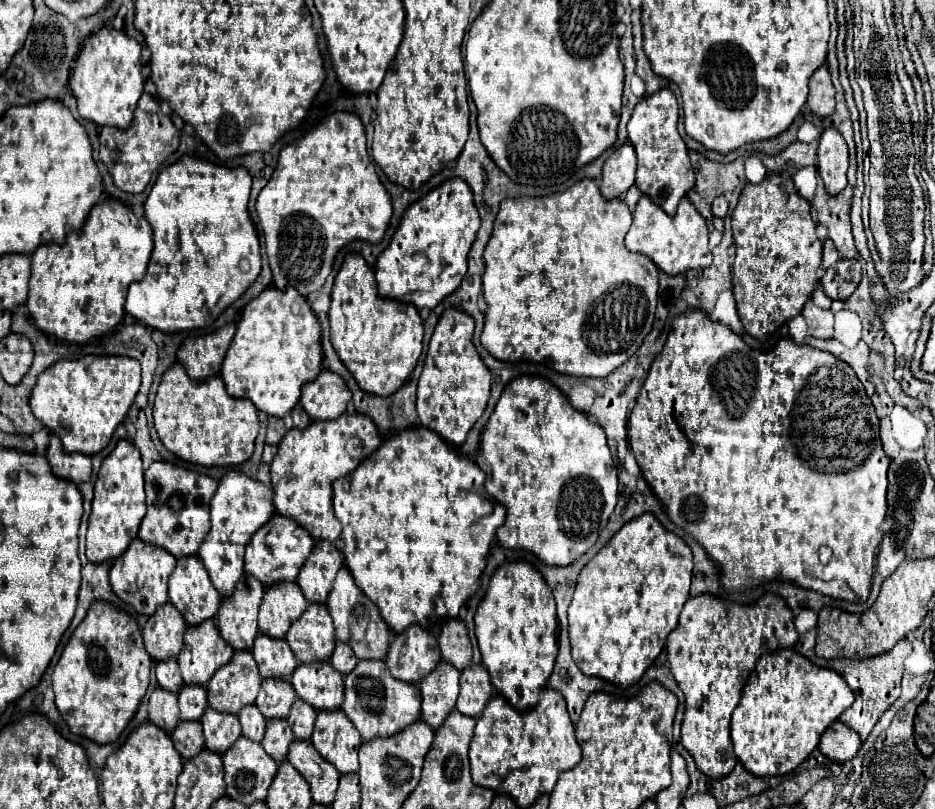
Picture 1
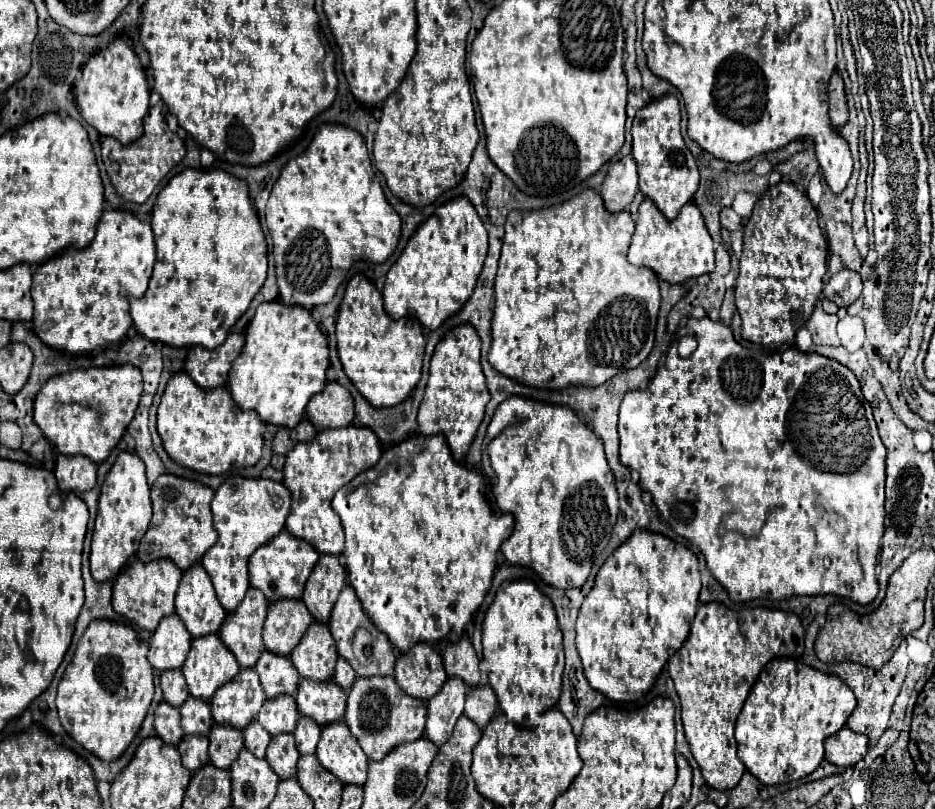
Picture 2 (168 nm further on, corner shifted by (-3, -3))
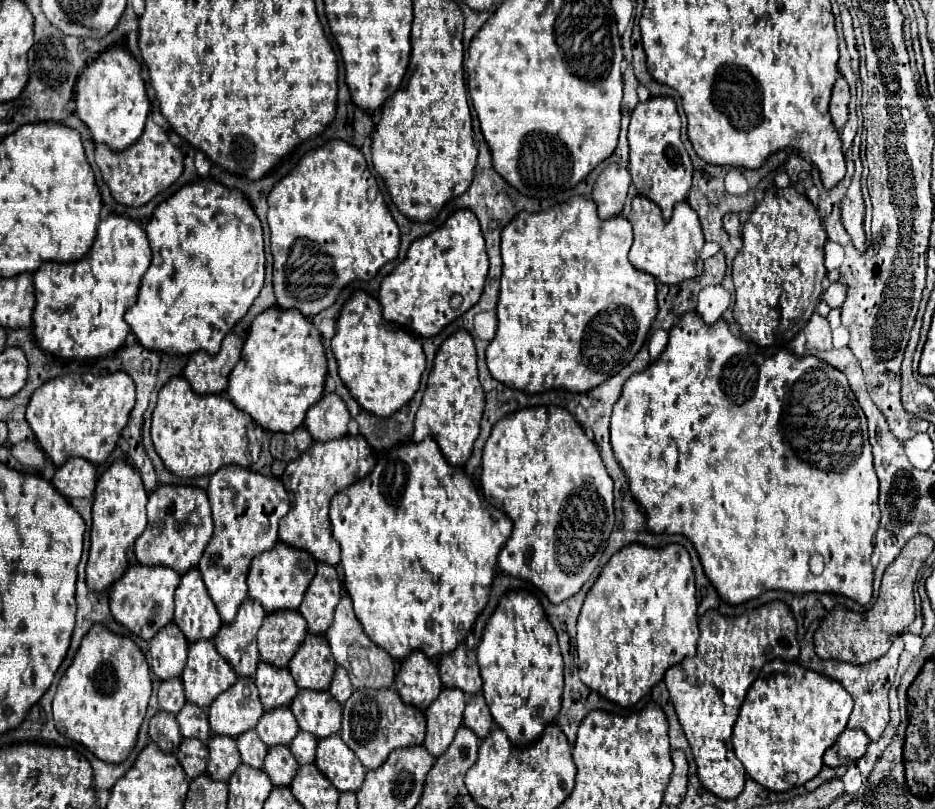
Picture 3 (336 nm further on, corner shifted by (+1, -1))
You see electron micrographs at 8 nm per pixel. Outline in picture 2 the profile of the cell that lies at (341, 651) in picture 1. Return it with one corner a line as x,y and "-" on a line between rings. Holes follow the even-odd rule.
338,658
338,662
336,662
334,682
336,682
342,690
350,690
352,684
354,684
354,680
356,680
356,672
352,670
352,666
350,666
346,660

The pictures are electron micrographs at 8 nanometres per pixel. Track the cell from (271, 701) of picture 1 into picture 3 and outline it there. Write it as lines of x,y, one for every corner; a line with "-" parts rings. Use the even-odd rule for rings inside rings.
278,706
274,710
268,710
262,714
256,732
260,740
266,746
276,746
276,744
290,744
292,738
298,734
298,722
288,706

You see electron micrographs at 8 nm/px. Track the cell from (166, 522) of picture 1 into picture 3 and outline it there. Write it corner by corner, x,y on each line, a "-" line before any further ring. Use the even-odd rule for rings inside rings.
160,484
148,500
148,526
136,540
134,552
142,566
168,566
178,574
194,568
212,538
212,516
208,494
194,486

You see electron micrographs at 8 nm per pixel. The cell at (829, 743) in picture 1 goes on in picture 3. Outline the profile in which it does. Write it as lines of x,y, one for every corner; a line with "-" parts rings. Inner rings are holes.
846,728
836,738
834,746
824,752
824,764
832,766
832,768
852,764
852,762
856,762
858,758
864,756
866,748
868,748
868,740
866,740
864,730
850,730
850,728

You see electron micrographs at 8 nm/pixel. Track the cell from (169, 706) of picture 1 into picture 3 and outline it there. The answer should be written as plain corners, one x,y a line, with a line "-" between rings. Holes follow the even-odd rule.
162,710
150,718
148,734
164,752
176,752
176,746
182,740
182,734
180,734
180,728
176,724
174,714
168,714

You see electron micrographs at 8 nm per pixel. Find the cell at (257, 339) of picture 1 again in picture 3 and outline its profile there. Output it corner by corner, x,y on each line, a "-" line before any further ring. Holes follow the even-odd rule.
272,306
258,314
248,330
242,358
234,366
228,376
228,398
234,402
236,408
244,410
252,416
256,424
270,432
292,432
296,426
304,422
306,410
318,402
324,394
324,378
326,378
326,356
322,346
322,336
316,326
300,314
300,310
282,310

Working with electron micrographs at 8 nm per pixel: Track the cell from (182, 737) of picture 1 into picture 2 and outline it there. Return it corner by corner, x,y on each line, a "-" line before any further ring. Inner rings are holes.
186,734
182,738
182,742
178,744
178,752
182,756
182,764
190,772
196,772
198,768
204,768
206,764
210,764
210,758
208,758
208,738
206,736

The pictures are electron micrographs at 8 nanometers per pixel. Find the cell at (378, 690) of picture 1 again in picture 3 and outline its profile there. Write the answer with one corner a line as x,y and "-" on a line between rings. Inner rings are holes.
360,688
344,702
344,718
340,736
348,748
360,758
366,770
378,768
394,748
422,744
426,734
424,712
416,706
408,706
392,688

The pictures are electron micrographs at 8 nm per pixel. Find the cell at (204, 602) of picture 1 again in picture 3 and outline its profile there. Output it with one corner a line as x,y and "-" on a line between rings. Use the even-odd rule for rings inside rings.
190,568
176,588
174,622
188,642
210,640
222,626
218,610
210,600
198,568

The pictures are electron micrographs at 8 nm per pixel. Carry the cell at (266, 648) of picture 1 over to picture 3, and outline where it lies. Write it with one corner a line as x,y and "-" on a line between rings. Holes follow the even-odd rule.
260,662
254,682
260,692
260,702
264,710
272,710
276,706
288,706
292,698
298,694
298,686
288,668
278,668
268,662

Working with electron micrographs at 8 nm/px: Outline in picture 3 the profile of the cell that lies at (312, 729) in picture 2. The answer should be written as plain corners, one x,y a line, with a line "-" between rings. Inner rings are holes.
300,730
300,732
296,734
296,738
294,738
292,744
290,744
290,750
292,750
292,754
294,754
294,758
298,760
300,766
314,762
316,742
318,742
318,738
316,738
314,734
308,734
308,732
304,732
304,730

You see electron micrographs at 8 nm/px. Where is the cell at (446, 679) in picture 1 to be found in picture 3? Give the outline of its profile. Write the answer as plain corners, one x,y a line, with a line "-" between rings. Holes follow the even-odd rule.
444,688
440,692
440,698
436,698
432,706
428,706
426,710
428,730
424,748
430,750
434,756
444,754
450,742
454,740
454,734
462,724
464,706
466,706
466,694
460,688

